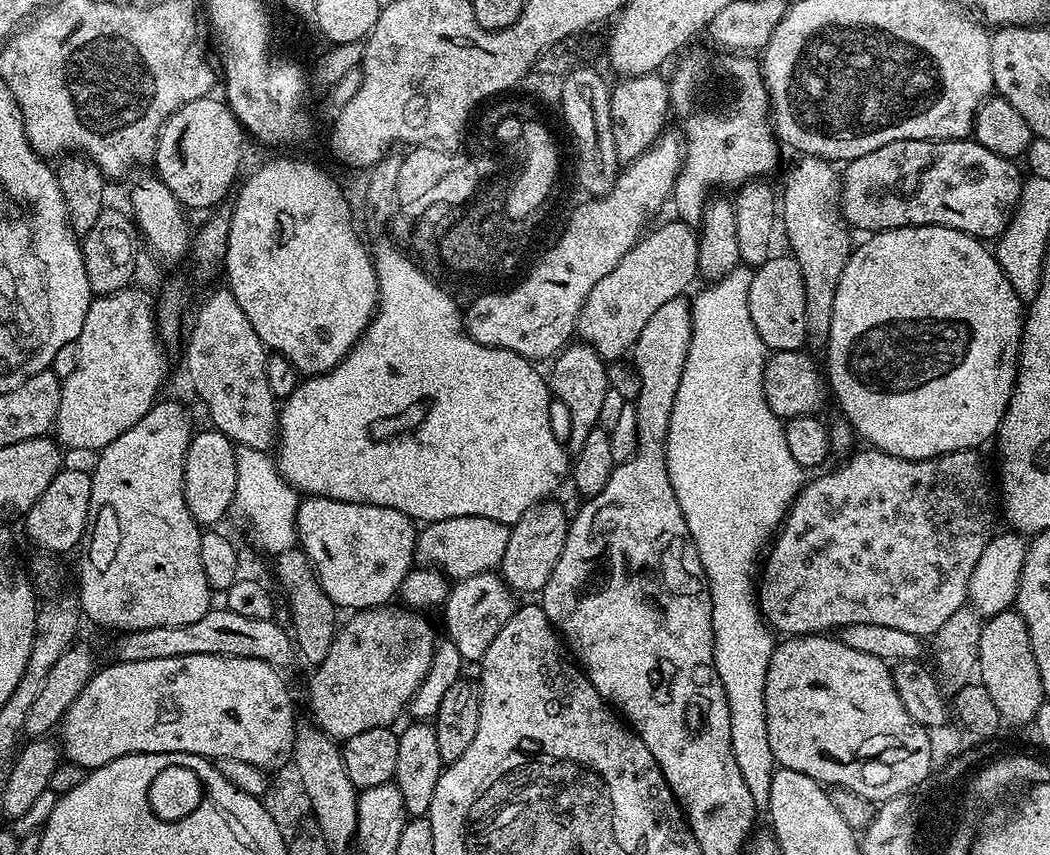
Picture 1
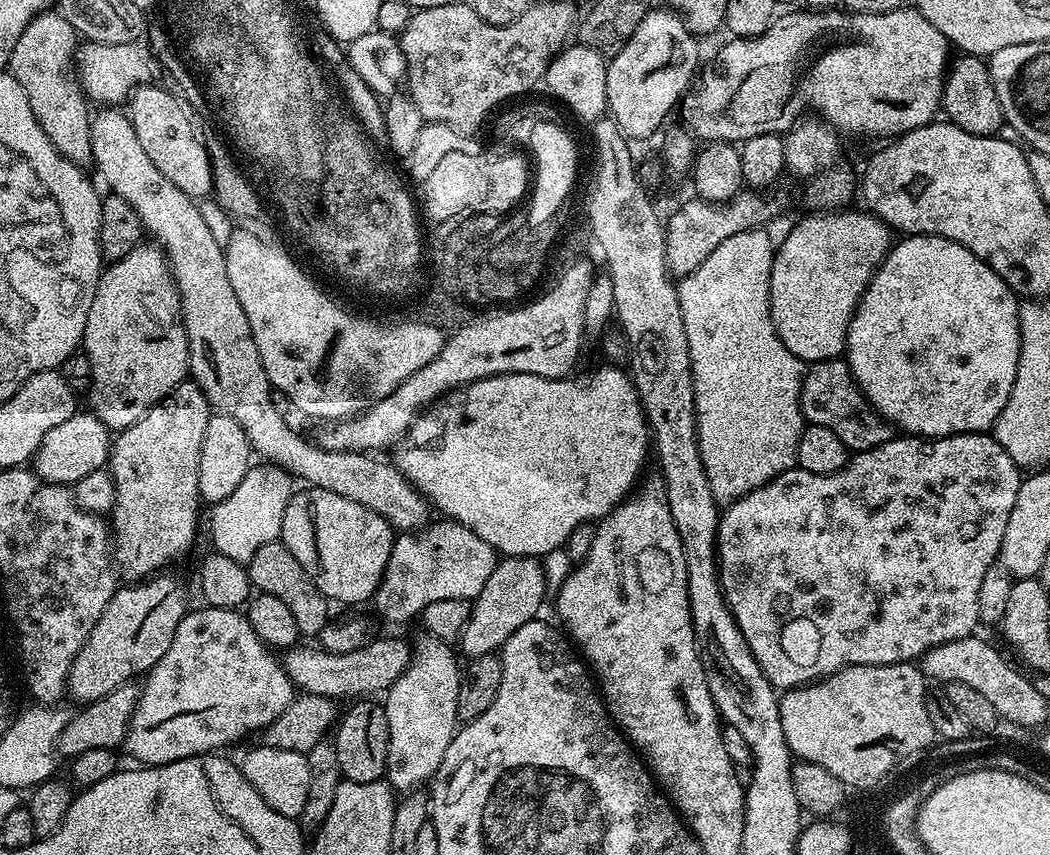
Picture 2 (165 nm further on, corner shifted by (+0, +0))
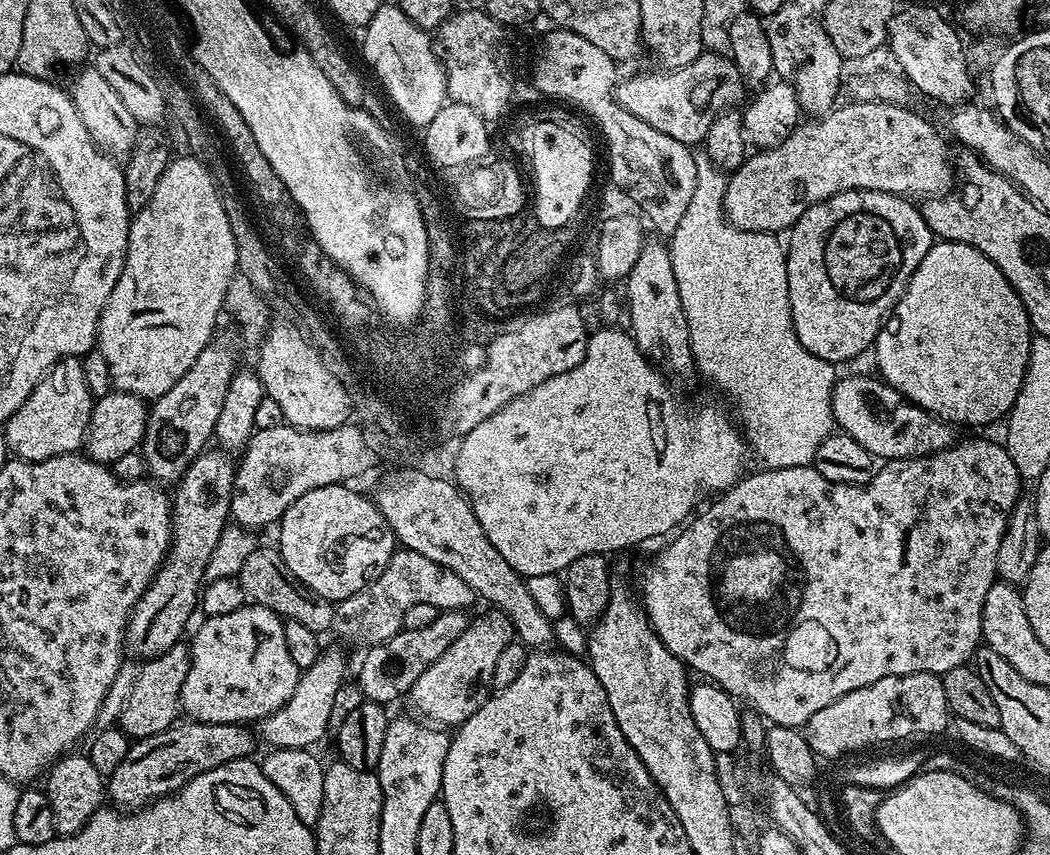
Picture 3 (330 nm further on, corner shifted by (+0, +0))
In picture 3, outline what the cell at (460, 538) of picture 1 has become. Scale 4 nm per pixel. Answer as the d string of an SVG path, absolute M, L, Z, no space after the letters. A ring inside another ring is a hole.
M401 547L393 552L386 570L382 570L378 578L358 590L358 594L335 605L332 628L346 643L353 644L359 650L367 650L402 631L406 610L410 610L410 606L418 606L418 602L426 602L437 610L458 612L471 609L472 600L474 593L458 574L412 549Z

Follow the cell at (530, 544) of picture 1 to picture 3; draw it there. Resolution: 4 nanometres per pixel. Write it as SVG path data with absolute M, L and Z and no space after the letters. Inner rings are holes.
M488 610L469 623L468 629L450 644L449 649L411 688L408 702L421 719L442 728L456 728L469 720L488 697L498 655L510 643L514 633L511 621L501 610Z

